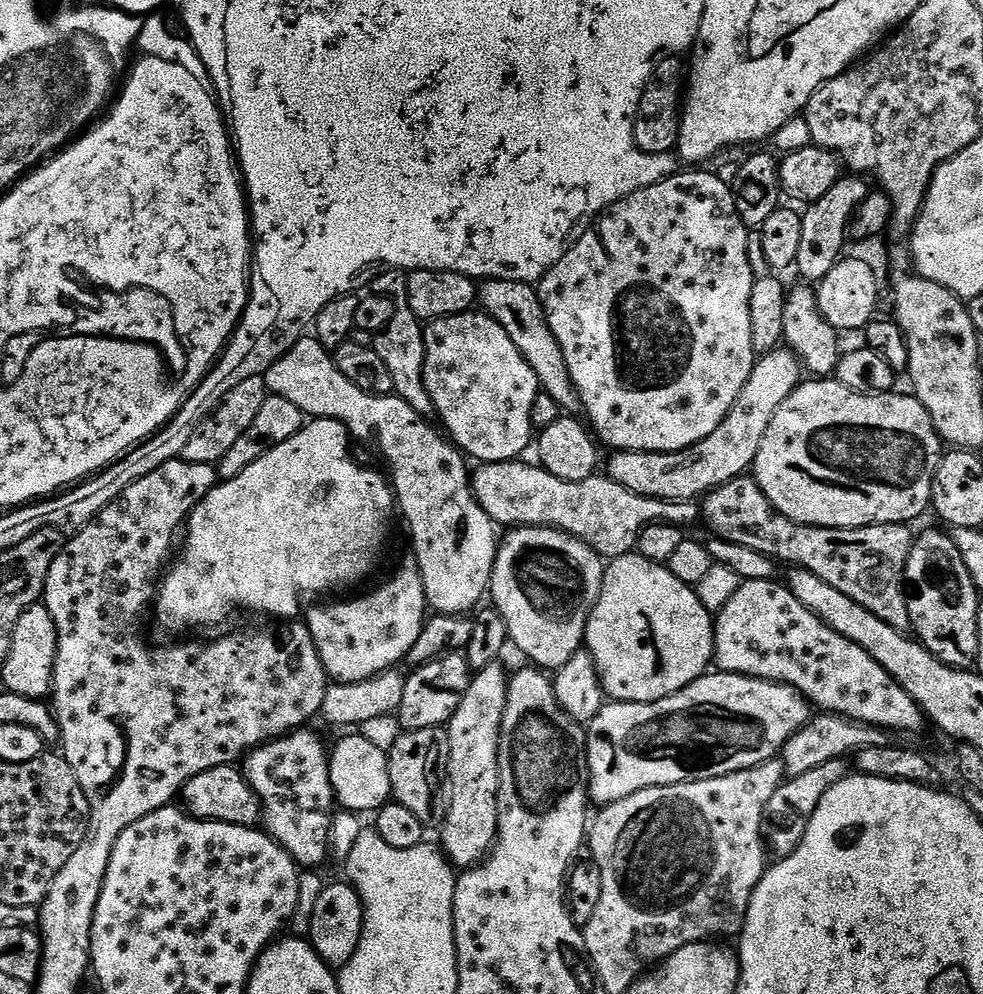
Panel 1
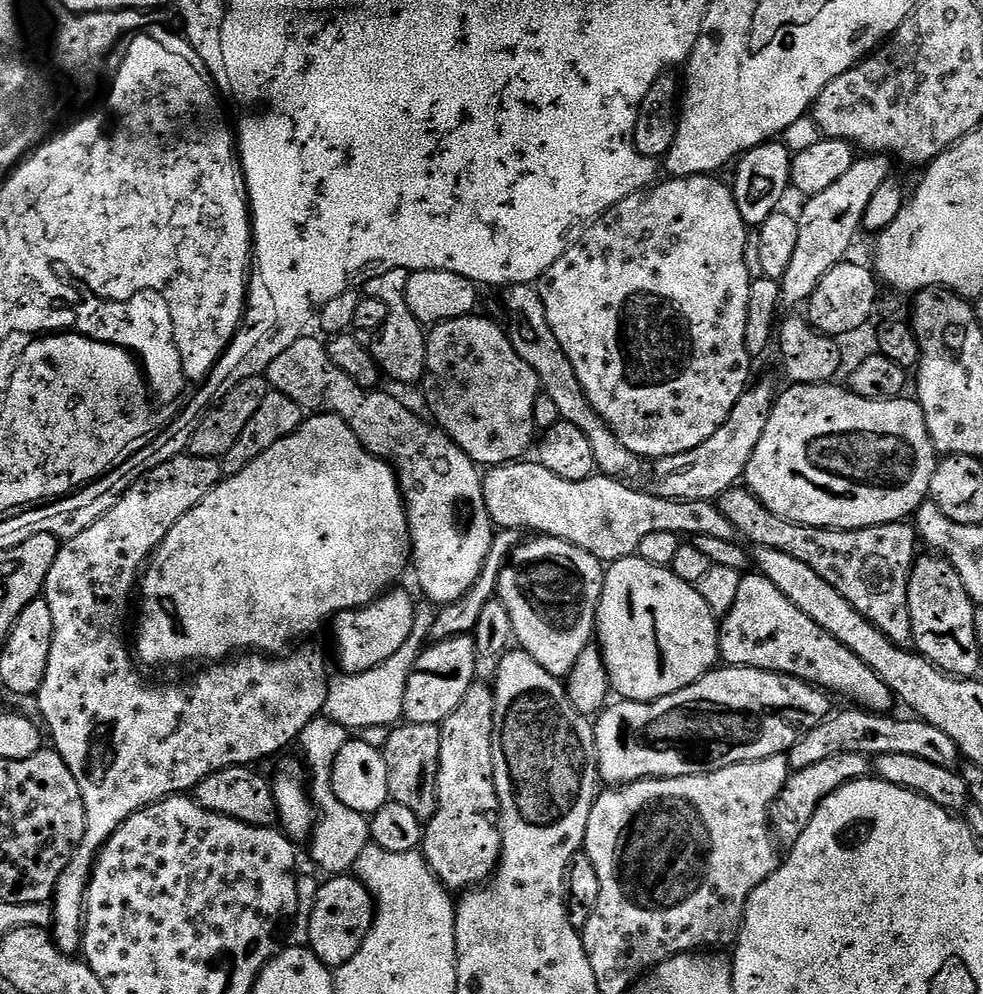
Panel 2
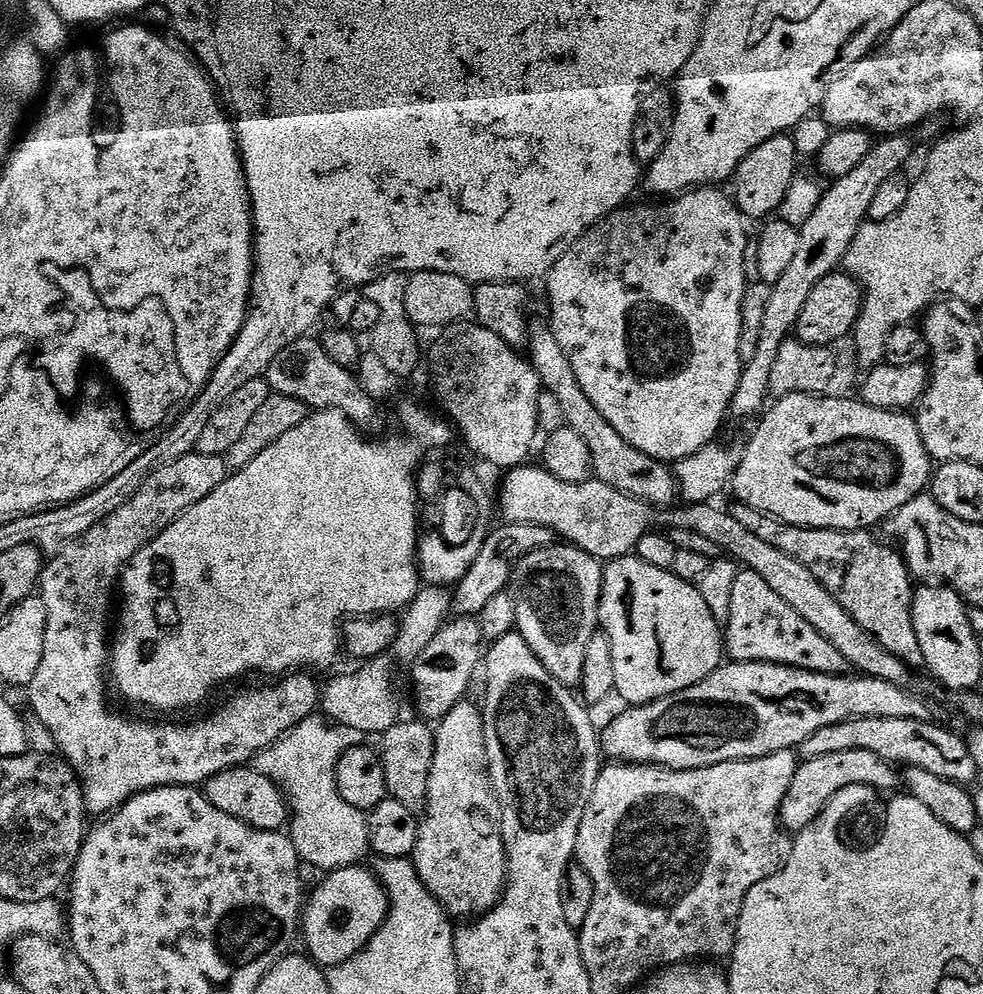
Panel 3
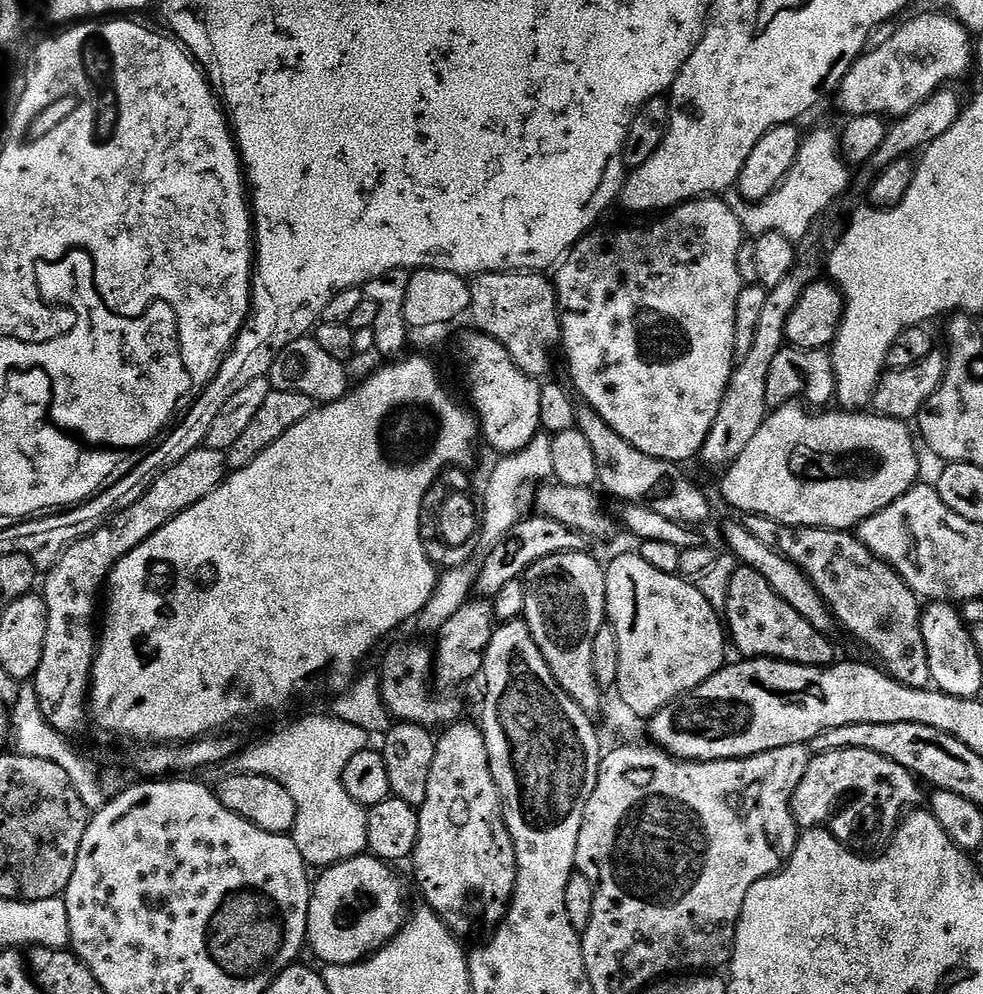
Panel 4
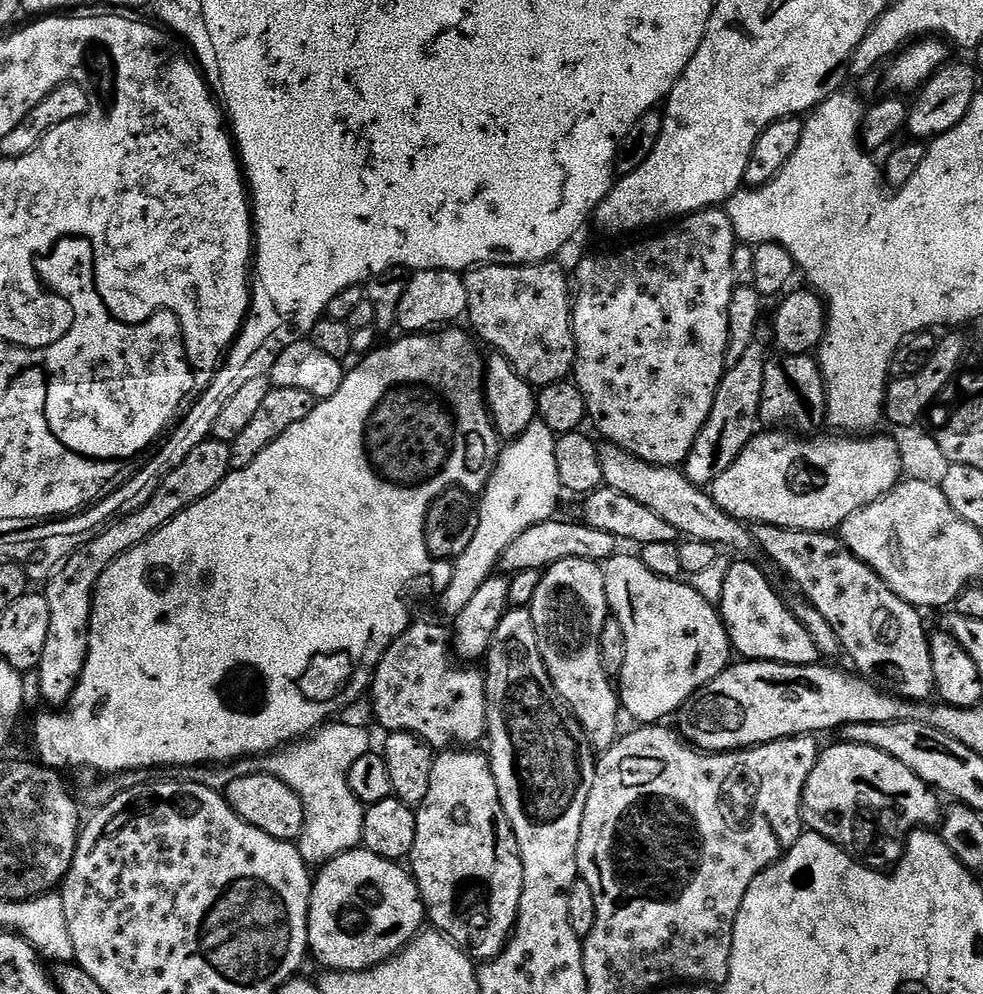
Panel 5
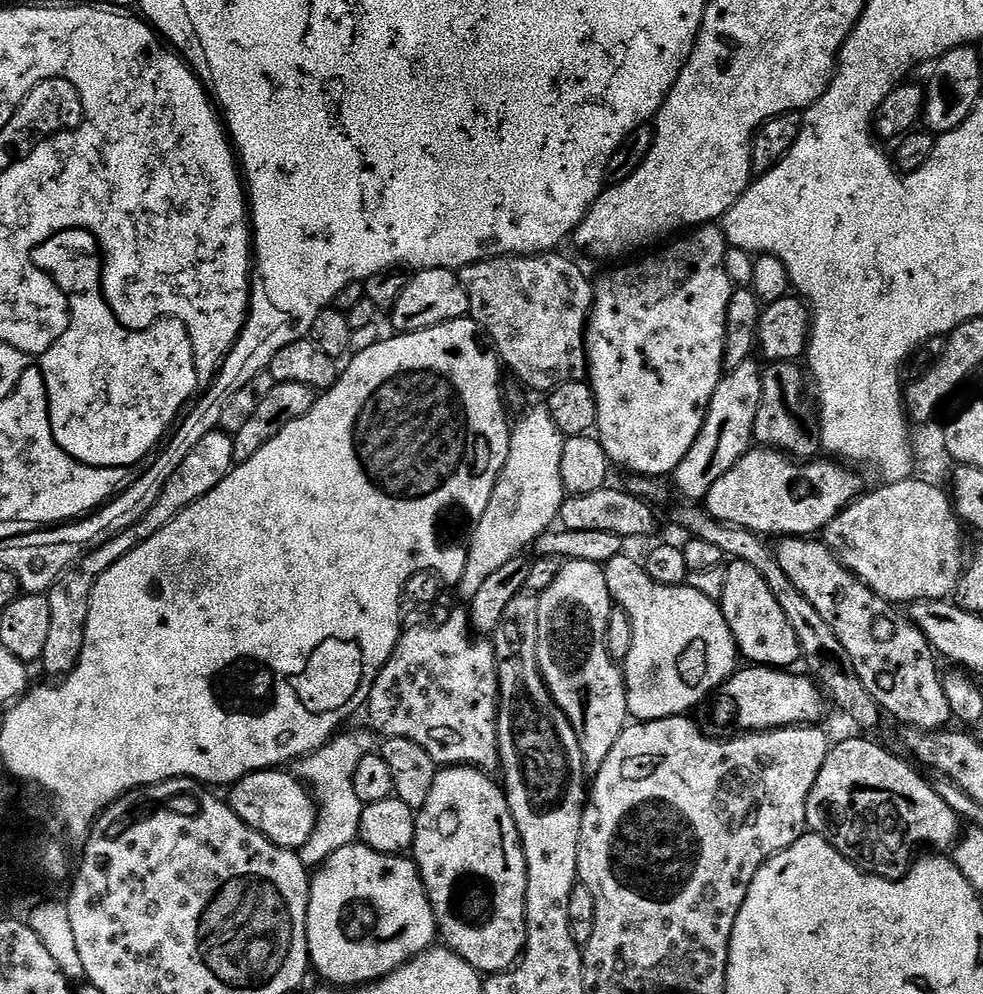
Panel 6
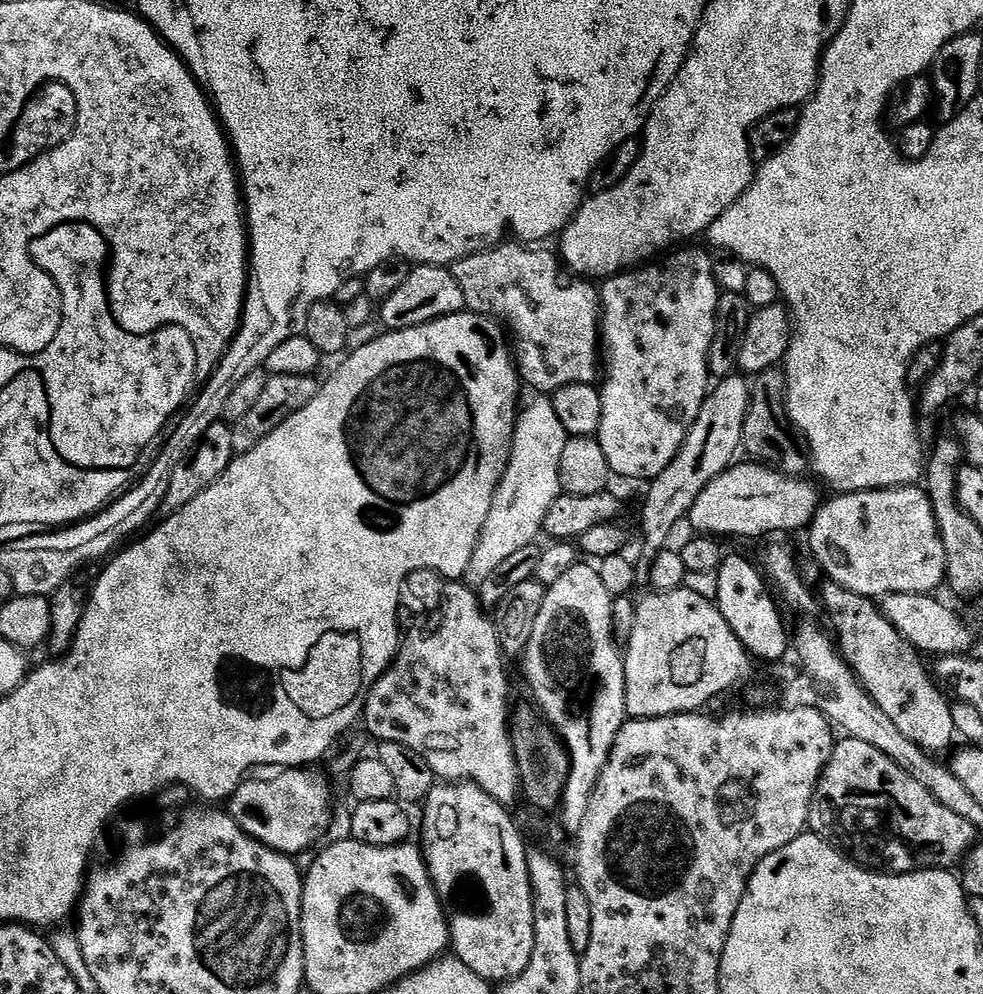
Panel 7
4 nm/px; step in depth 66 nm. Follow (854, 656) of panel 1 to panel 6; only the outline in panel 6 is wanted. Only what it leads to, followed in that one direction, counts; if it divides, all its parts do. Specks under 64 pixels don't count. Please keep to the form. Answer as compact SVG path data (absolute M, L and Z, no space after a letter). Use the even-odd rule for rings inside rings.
M733 559L724 568L724 589L718 603L726 618L726 626L730 626L737 653L743 659L745 656L749 665L788 670L796 666L792 664L801 663L798 634L794 634L794 626L790 626L782 606L778 606L774 590L770 590L766 578L762 578L754 566Z

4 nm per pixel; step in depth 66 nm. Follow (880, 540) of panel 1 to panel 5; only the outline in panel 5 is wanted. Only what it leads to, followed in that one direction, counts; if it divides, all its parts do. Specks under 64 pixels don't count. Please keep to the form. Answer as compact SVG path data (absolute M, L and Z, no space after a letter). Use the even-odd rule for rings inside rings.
M769 524L751 525L751 534L755 547L765 552L794 583L800 587L805 601L822 613L822 618L830 622L834 634L838 634L841 649L852 659L857 673L865 680L877 686L887 686L892 695L904 700L928 702L936 696L936 679L929 629L924 629L921 609L907 604L866 562L859 560L853 552L841 542L839 535L831 532L803 532L782 526Z

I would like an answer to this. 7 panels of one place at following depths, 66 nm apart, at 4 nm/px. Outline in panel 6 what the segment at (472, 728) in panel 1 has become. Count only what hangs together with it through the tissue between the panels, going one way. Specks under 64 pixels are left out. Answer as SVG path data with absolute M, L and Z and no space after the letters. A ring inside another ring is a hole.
M444 766L437 771L434 786L430 786L430 794L426 797L426 806L416 812L416 837L412 843L411 859L415 860L420 871L422 882L426 886L426 894L430 898L430 906L436 915L436 926L441 937L446 939L447 947L457 952L460 957L478 973L495 974L509 972L515 968L524 954L524 944L528 940L528 923L526 922L526 890L528 889L528 863L524 857L524 848L520 844L520 835L516 829L514 818L510 814L508 797L503 787L491 780L487 771L471 766Z

